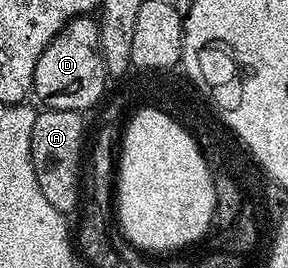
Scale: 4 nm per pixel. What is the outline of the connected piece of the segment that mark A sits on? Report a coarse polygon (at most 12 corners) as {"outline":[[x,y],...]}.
{"outline":[[37,112],[32,162],[50,207],[81,204],[83,116]]}

